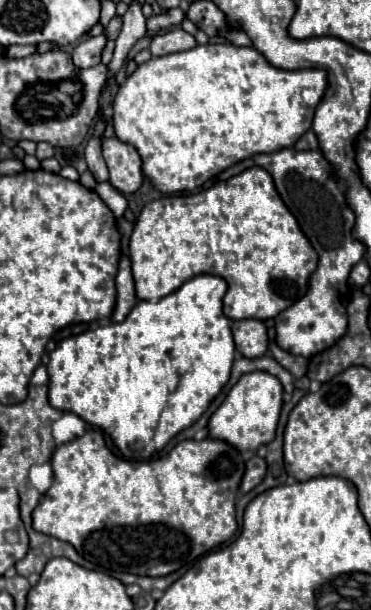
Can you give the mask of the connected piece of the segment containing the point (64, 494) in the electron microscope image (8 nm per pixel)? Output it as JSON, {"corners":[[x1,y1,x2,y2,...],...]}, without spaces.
{"corners":[[99,429,63,443,51,457,53,485,33,513,33,529,71,543,81,557,101,569,133,575,163,577,193,561,237,531,235,497,245,475,245,455,219,439,181,441,165,457,153,461,125,461,111,453]]}

